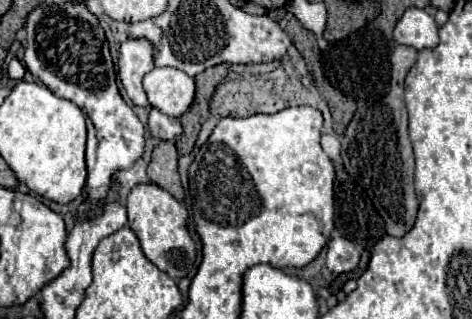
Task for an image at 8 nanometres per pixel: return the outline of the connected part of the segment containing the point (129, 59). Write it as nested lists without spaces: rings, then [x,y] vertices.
[[[126,39],[120,47],[118,73],[120,81],[134,105],[148,105],[142,89],[142,77],[154,69],[154,47],[148,39]]]

